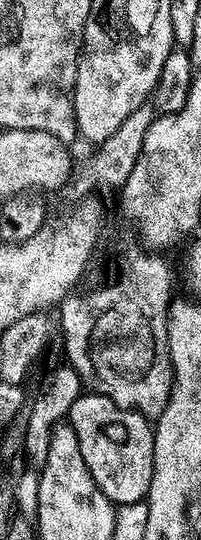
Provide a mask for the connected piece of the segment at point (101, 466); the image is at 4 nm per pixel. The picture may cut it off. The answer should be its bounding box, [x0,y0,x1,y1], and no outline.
[66,391,155,506]

